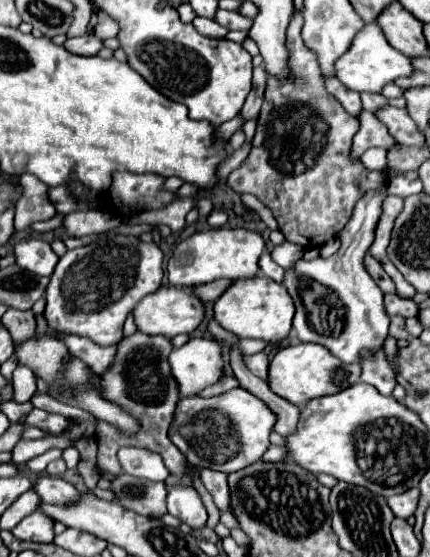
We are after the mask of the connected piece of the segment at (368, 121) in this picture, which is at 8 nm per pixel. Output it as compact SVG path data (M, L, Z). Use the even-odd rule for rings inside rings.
M363 110L357 116L361 122L359 132L353 138L353 150L351 150L351 158L359 158L365 150L373 148L373 146L381 146L381 148L391 148L391 144L399 144L387 130L387 126L371 112Z

